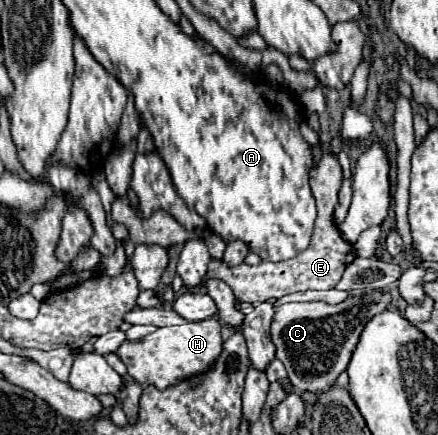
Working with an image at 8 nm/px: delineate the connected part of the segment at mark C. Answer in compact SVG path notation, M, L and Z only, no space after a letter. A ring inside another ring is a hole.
M373 290L367 294L355 294L349 296L347 300L343 300L341 304L327 304L327 302L301 302L301 304L285 304L285 306L277 306L275 316L273 316L273 324L271 324L271 338L277 346L277 358L285 364L287 372L289 372L289 380L293 384L293 388L297 388L299 392L321 392L321 390L329 390L329 386L335 384L337 376L347 368L351 354L359 342L359 336L363 332L363 328L367 326L367 322L385 312L391 304L391 294L389 292L381 292L381 290Z

